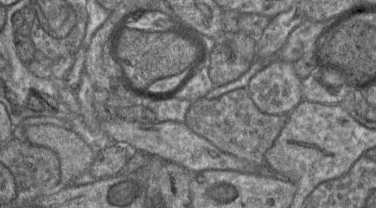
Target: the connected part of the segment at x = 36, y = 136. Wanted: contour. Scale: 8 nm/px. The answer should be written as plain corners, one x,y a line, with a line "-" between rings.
53,124
25,128
26,140
54,151
61,166
61,186
69,186
81,174
89,171
96,153
71,129

